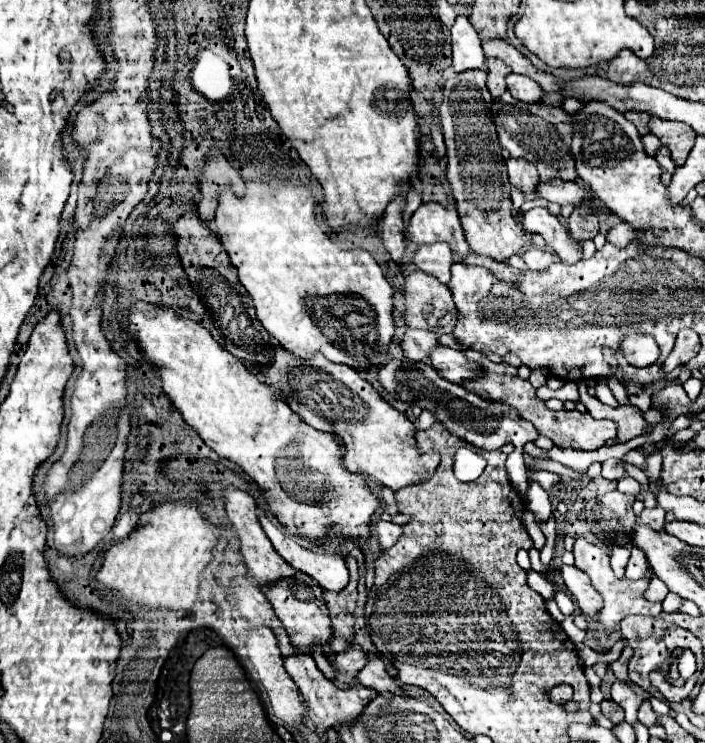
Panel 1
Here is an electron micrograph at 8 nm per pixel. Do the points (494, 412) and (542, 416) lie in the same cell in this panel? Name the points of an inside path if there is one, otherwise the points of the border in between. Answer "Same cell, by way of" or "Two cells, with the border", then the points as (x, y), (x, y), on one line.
Two cells, with the border (475, 393), (480, 395), (480, 397), (488, 398), (490, 401), (506, 402), (508, 405), (515, 407), (524, 419), (531, 421), (539, 429), (541, 434)

